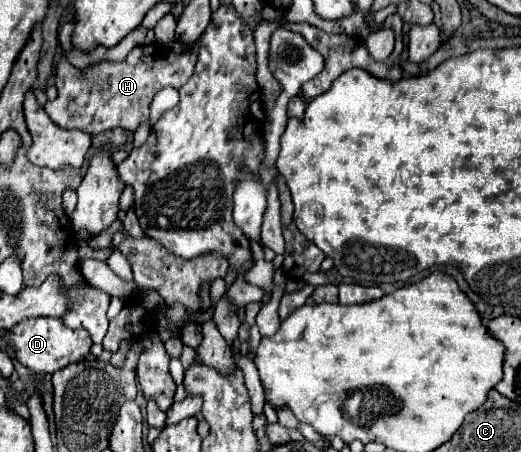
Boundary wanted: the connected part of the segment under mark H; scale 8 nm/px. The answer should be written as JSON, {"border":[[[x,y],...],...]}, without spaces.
{"border":[[[174,39],[168,45],[158,47],[158,57],[156,45],[138,45],[124,61],[98,61],[86,69],[76,69],[64,55],[60,55],[54,71],[58,97],[54,101],[46,101],[44,109],[60,127],[82,129],[90,135],[98,135],[114,127],[136,131],[140,123],[148,121],[148,107],[158,89],[166,85],[180,89],[190,79],[198,51],[200,41],[184,43]]]}

